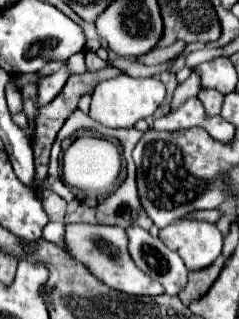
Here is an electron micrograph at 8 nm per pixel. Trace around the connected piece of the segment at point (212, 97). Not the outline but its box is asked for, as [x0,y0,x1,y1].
[199,90,223,114]

